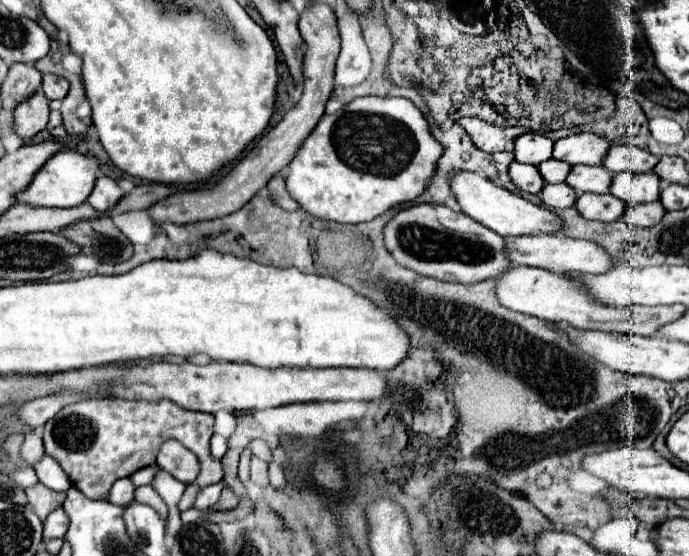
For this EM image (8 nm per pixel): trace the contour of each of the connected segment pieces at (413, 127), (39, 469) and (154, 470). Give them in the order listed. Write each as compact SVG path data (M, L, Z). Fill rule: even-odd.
M358 97L342 111L324 115L320 119L316 129L308 135L288 165L286 185L288 193L300 203L300 209L312 213L314 217L336 223L364 223L376 219L396 205L420 197L428 189L442 153L442 143L430 135L426 117L412 101L396 97Z
M44 455L44 459L34 465L34 471L36 471L40 483L46 485L46 487L50 487L52 491L66 491L70 487L68 475L48 455Z
M154 463L154 465L148 465L148 467L132 473L130 479L132 479L132 483L134 483L136 487L140 487L140 485L150 485L152 479L158 475L158 471L160 471L160 467Z

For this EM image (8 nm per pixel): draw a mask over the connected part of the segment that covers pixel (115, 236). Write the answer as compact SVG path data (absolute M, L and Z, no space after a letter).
M108 217L94 221L78 221L66 229L64 237L80 245L84 255L98 257L106 263L128 261L134 253L128 237Z

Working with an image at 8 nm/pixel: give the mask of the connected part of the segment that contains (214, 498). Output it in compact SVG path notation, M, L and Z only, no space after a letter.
M218 481L218 483L214 483L214 485L204 487L204 489L200 491L200 495L198 495L198 499L196 499L194 507L204 509L206 505L216 505L216 503L218 503L218 499L220 499L220 491L222 491L222 489L224 489L224 483L222 483L222 481Z

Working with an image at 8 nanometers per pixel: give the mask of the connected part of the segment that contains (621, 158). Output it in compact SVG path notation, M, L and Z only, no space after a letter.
M614 145L610 147L602 165L610 169L614 175L630 171L630 173L650 173L656 165L658 157L646 149L638 149L634 145Z

